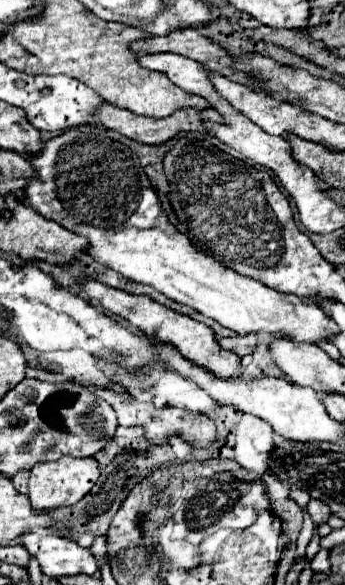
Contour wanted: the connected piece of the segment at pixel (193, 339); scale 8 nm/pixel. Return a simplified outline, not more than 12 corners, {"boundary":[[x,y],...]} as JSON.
{"boundary":[[80,279],[100,307],[220,379],[240,357],[214,331],[146,295]]}

